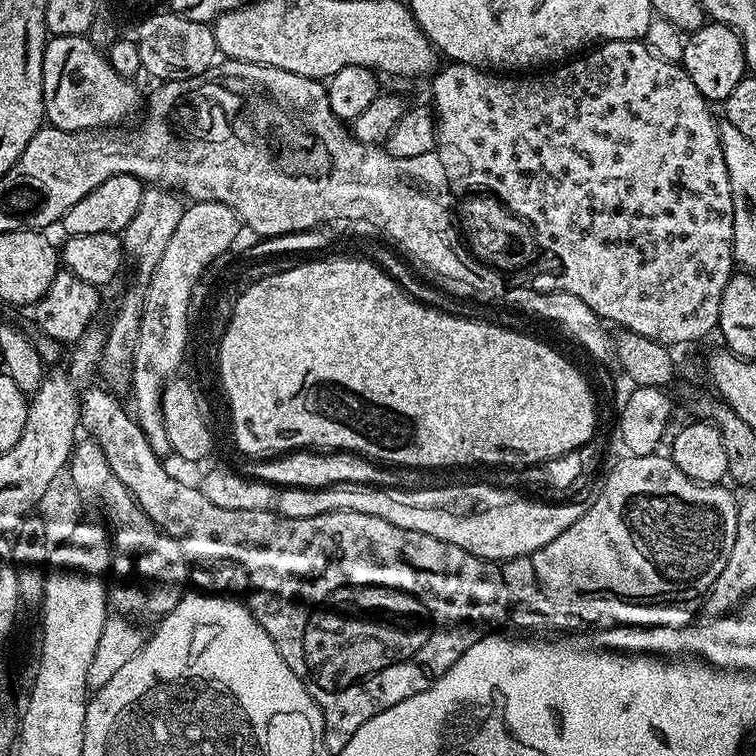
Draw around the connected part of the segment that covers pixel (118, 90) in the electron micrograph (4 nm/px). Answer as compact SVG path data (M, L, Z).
M54 36L51 37L45 43L44 46L44 57L42 58L42 94L44 95L44 118L45 121L51 127L57 128L58 130L70 130L71 132L91 132L93 130L108 130L113 126L119 125L116 124L119 122L123 116L128 116L132 111L136 108L136 103L141 103L142 100L142 92L140 96L140 92L135 88L133 81L129 79L127 76L123 76L122 74L118 74L114 69L110 66L110 62L108 61L107 55L103 51L100 52L95 48L94 45L91 44L91 39L88 36Z

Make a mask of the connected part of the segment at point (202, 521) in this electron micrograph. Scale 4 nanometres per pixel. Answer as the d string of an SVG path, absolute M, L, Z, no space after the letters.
M85 387L80 394L80 428L83 431L88 431L85 433L95 444L102 446L102 452L106 454L106 460L110 462L110 470L114 470L118 482L122 482L122 486L126 486L126 490L130 490L130 494L136 499L138 506L146 514L146 518L150 518L150 522L154 522L154 526L158 526L167 536L180 541L180 545L184 547L185 553L189 557L195 558L197 561L230 558L246 570L250 589L246 596L248 609L252 611L254 618L262 626L262 630L266 630L266 634L270 634L270 638L278 646L286 666L290 666L290 670L294 670L294 674L298 674L298 678L302 678L310 698L314 698L314 702L322 709L324 741L328 753L339 754L342 746L346 746L346 742L350 742L350 738L354 738L354 734L358 734L358 726L362 726L362 722L370 722L370 718L374 718L374 714L382 714L382 710L390 710L390 706L398 706L398 702L429 688L435 680L442 678L442 674L446 674L446 670L450 670L450 666L454 666L454 662L458 662L458 658L462 658L462 654L466 654L466 650L470 650L470 646L474 646L474 642L478 642L493 630L499 629L496 628L499 624L507 625L509 623L510 597L506 590L506 582L502 579L500 564L497 561L476 557L467 547L459 548L456 545L451 545L450 542L434 538L430 534L422 534L418 530L402 530L398 526L394 526L382 518L374 518L370 514L327 512L326 514L314 514L314 518L286 518L278 515L275 510L266 508L234 510L233 508L214 506L214 502L210 502L210 498L206 498L206 494L202 494L202 490L195 483L187 484L186 481L179 480L178 477L168 473L168 468L164 465L165 461L150 447L150 442L147 441L142 426L130 414L127 407L124 409L116 401L119 399L107 387L92 387Z

